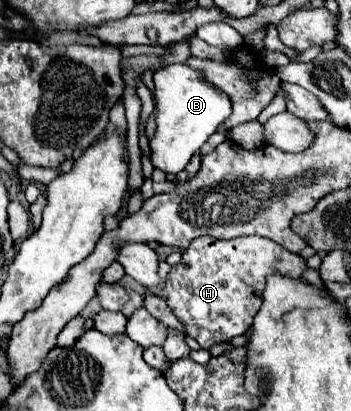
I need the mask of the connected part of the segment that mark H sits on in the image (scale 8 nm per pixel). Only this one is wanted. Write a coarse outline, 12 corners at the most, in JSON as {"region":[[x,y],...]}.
{"region":[[198,237],[166,301],[202,349],[252,329],[266,277],[304,257],[266,237]]}

